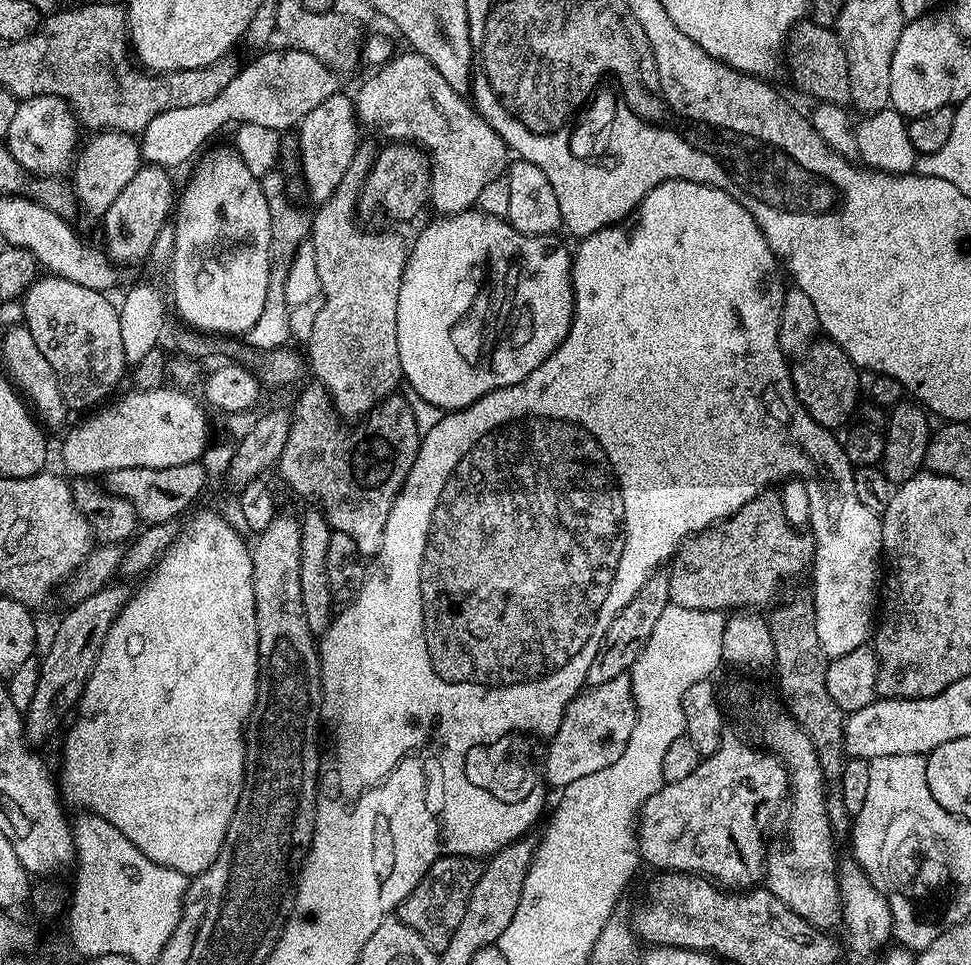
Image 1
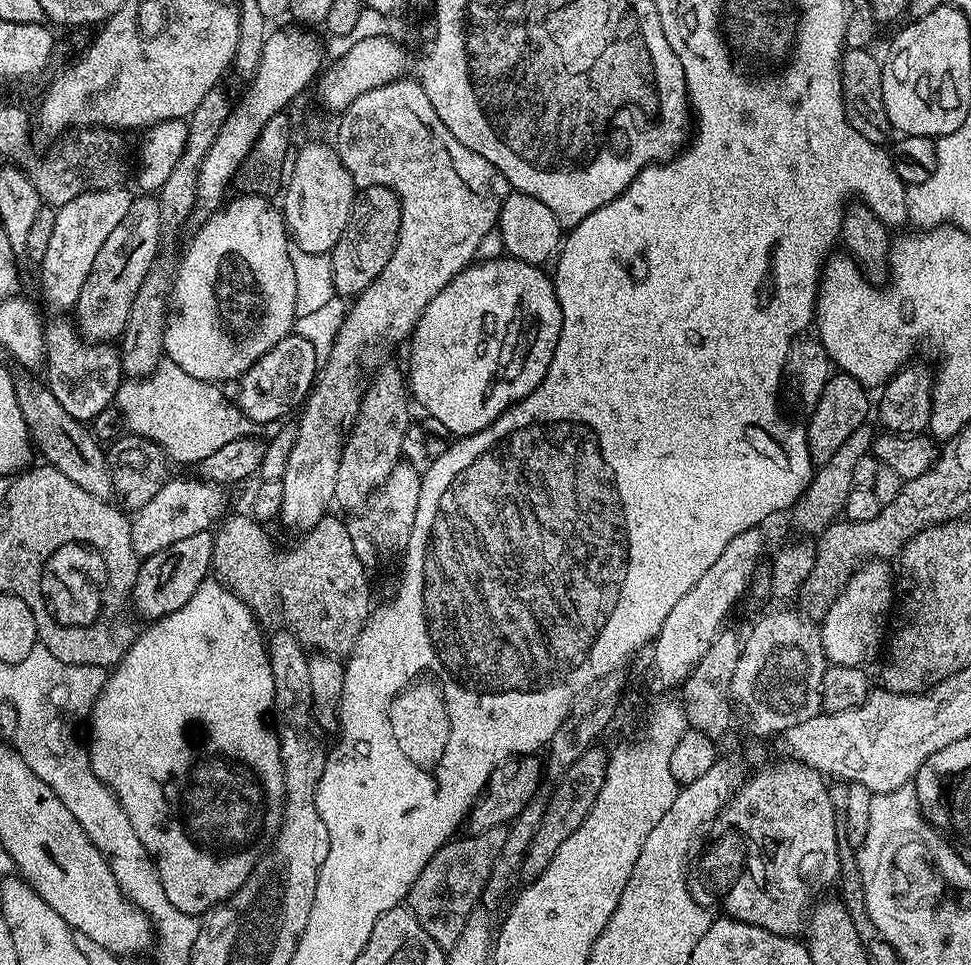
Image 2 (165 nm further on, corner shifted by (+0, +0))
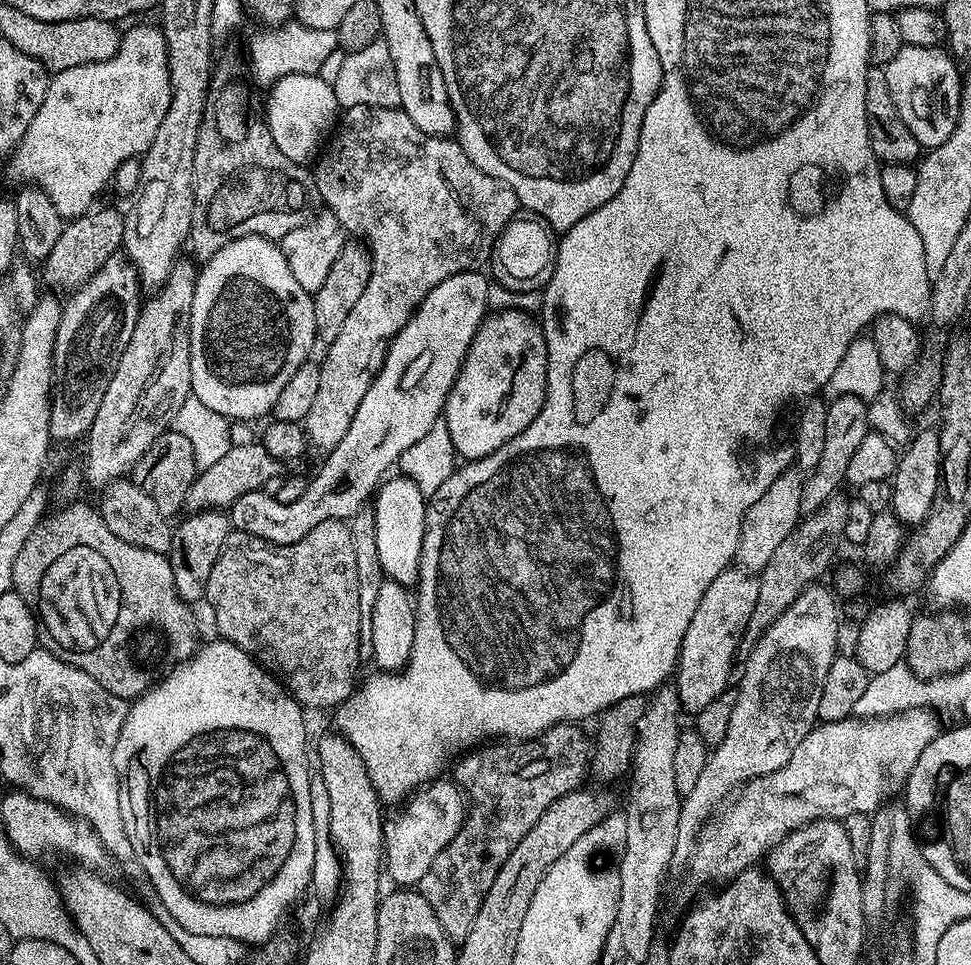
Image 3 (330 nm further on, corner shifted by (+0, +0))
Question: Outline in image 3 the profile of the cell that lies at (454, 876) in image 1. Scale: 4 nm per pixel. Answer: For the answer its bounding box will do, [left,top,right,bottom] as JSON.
[418,723,594,942]

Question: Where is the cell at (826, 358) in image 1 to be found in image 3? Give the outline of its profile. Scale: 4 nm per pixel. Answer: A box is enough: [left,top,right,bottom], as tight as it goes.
[801,394,870,514]

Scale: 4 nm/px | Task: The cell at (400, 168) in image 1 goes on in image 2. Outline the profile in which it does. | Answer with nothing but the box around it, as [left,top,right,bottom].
[331,186,400,298]

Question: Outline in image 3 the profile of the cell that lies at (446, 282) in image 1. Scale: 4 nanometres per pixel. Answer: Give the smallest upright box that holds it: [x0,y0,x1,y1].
[442,309,548,460]

